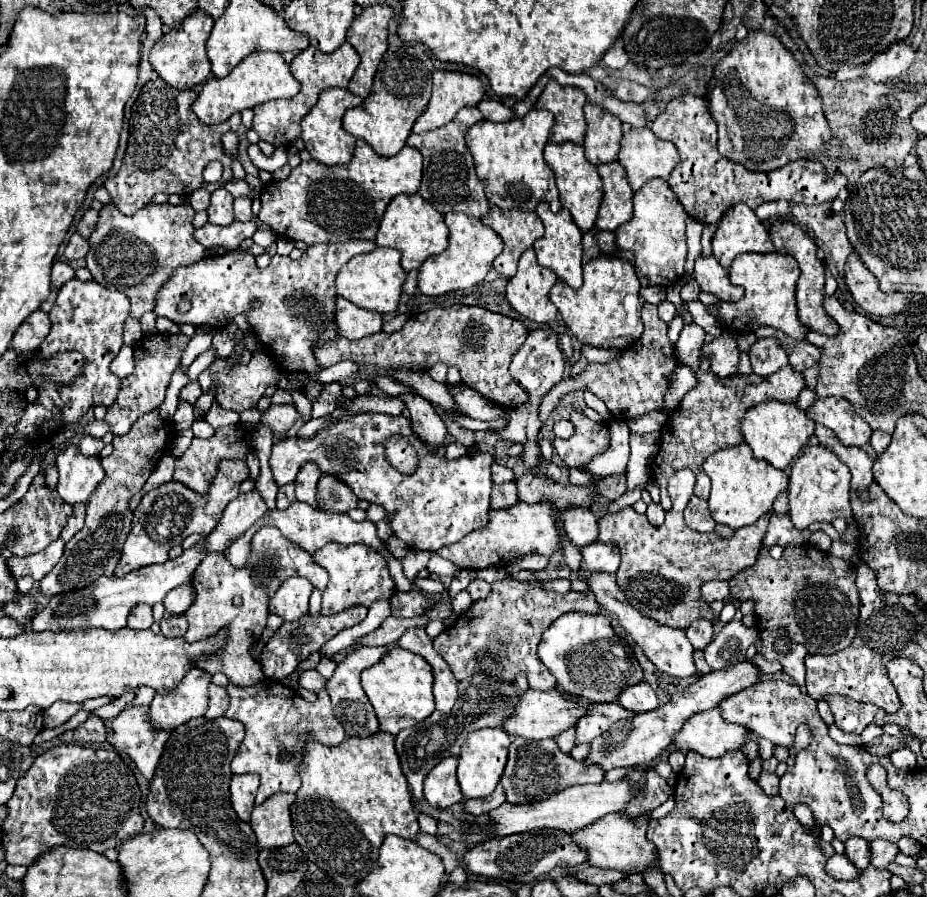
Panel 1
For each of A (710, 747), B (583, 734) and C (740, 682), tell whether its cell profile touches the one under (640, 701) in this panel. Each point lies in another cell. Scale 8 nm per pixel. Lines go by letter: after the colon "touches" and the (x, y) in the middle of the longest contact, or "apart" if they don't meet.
A: apart
B: touches (624, 708)
C: touches (647, 711)

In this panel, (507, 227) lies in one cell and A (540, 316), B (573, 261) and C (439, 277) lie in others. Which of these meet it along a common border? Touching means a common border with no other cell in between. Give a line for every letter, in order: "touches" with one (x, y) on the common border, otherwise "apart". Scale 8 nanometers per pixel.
A: touches (517, 263)
B: touches (543, 228)
C: touches (498, 235)

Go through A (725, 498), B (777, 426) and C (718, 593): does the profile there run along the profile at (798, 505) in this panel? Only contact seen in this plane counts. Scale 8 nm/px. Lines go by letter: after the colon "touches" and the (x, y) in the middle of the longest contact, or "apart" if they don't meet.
A: touches (787, 483)
B: touches (798, 454)
C: apart

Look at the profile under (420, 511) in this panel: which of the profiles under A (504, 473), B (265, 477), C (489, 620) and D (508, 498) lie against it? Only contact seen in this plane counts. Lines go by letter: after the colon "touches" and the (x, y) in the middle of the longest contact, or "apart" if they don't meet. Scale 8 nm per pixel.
A: touches (491, 472)
B: touches (272, 474)
C: apart
D: touches (489, 496)

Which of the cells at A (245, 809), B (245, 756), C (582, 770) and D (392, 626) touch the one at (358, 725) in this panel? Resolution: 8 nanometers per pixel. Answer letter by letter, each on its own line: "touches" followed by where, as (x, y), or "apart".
A: apart
B: touches (333, 713)
C: apart
D: touches (375, 645)

